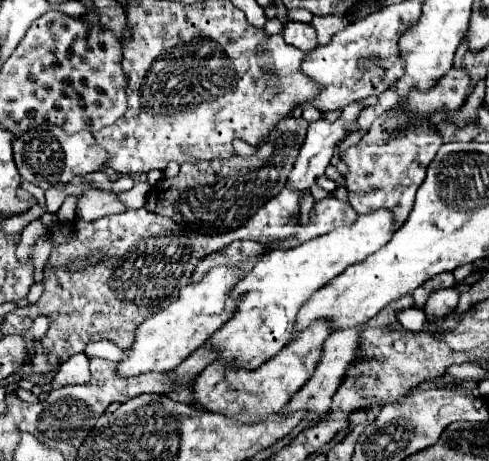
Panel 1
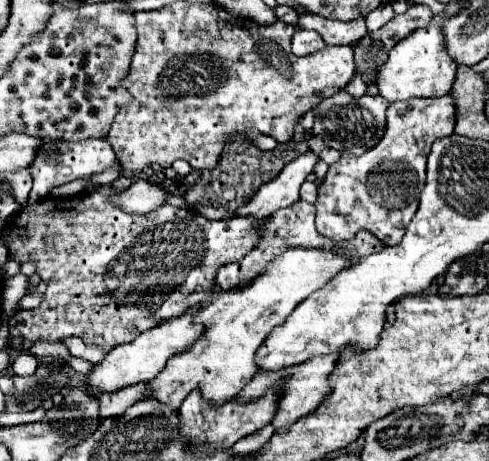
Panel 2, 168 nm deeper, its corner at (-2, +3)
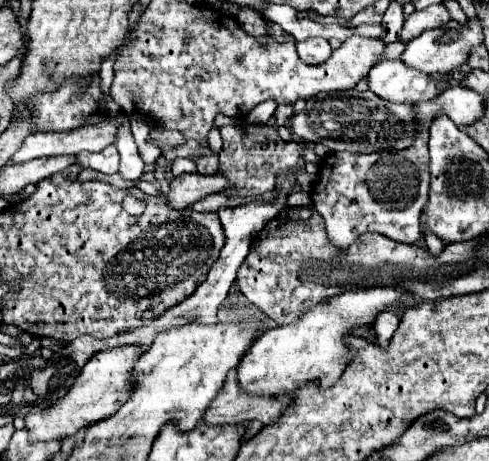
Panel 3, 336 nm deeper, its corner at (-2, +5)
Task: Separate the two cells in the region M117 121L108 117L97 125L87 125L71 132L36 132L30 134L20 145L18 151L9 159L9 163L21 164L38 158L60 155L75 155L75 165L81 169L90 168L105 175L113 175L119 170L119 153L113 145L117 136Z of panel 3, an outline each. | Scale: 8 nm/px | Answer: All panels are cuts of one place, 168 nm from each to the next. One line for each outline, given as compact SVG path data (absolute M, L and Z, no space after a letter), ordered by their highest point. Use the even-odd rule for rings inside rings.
M108 117L97 125L87 125L71 132L36 132L20 145L9 163L21 164L38 158L60 155L78 155L82 152L101 151L113 145L117 136L117 121Z
M114 145L106 146L104 150L82 152L75 155L75 165L81 169L90 168L105 175L113 175L119 170L119 153Z

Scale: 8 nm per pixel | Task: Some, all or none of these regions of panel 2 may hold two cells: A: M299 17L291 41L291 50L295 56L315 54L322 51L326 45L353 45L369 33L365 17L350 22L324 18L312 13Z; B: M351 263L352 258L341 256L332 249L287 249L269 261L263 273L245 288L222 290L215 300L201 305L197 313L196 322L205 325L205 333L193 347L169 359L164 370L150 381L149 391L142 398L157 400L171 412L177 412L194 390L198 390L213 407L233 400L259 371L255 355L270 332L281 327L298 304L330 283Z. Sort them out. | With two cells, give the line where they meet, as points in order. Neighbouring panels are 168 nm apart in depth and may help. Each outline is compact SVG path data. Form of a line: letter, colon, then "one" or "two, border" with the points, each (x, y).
A: two, border (296, 28), (313, 29), (327, 44)
B: one

